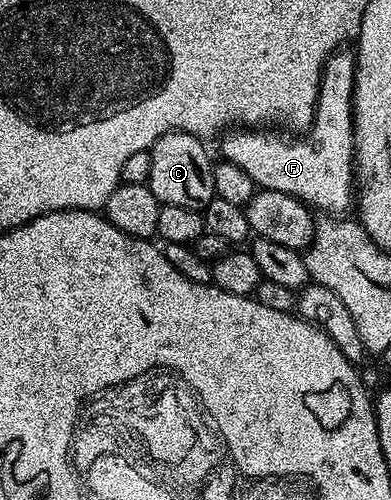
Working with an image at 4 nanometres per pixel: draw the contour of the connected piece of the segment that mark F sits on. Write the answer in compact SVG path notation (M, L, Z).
M336 52L327 57L315 105L315 118L306 136L288 136L283 132L268 132L263 128L235 128L224 133L221 138L222 157L244 169L256 187L285 192L301 199L308 207L316 211L323 210L319 212L331 216L346 215L350 206L352 209L353 195L357 190L353 108L355 56L351 52L343 53Z

